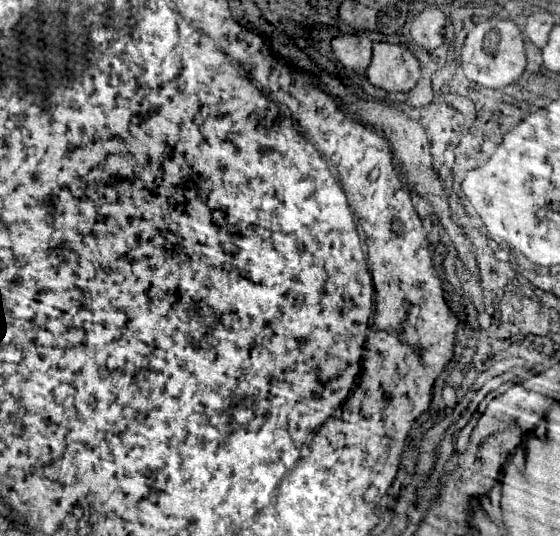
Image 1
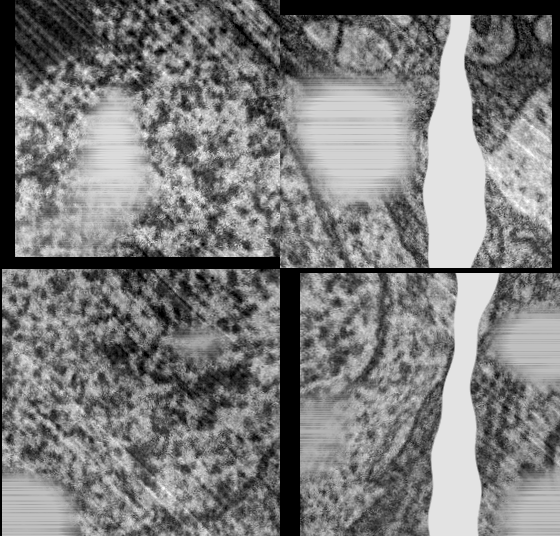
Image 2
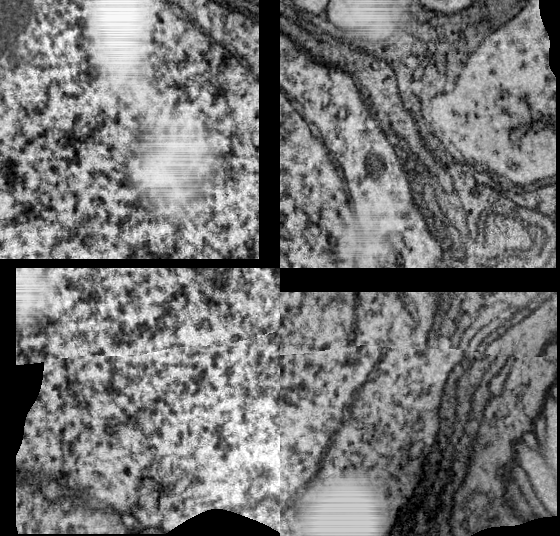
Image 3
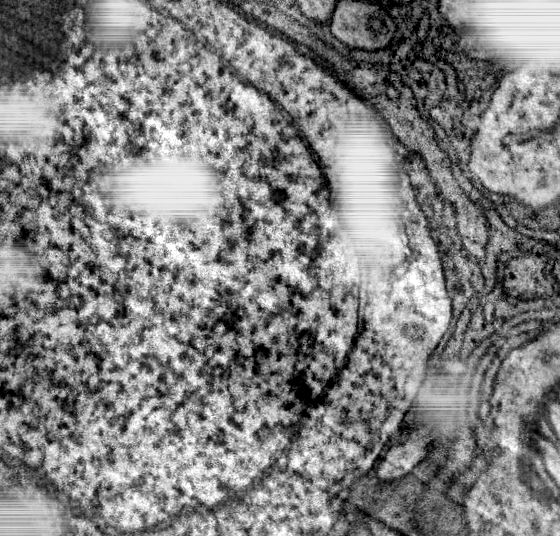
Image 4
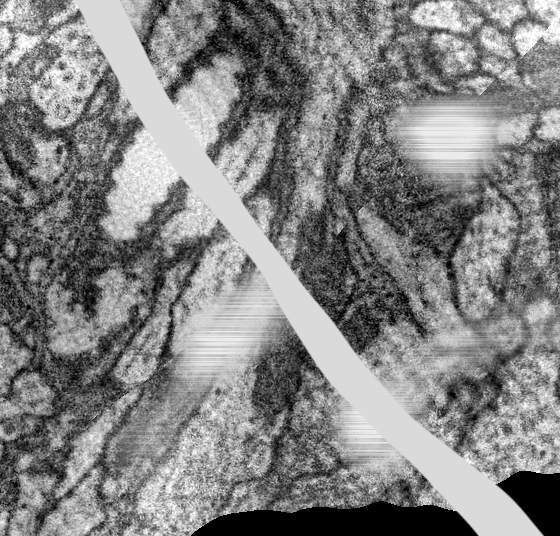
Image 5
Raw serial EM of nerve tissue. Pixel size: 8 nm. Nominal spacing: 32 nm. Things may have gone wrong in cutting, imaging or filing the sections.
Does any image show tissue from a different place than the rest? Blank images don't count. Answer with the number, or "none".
5

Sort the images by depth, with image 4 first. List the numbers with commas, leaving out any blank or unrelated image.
4, 2, 1, 3

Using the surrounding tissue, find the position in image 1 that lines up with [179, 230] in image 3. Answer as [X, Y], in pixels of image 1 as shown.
[211, 283]

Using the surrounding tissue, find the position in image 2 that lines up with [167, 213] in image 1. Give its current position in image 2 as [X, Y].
[154, 179]

